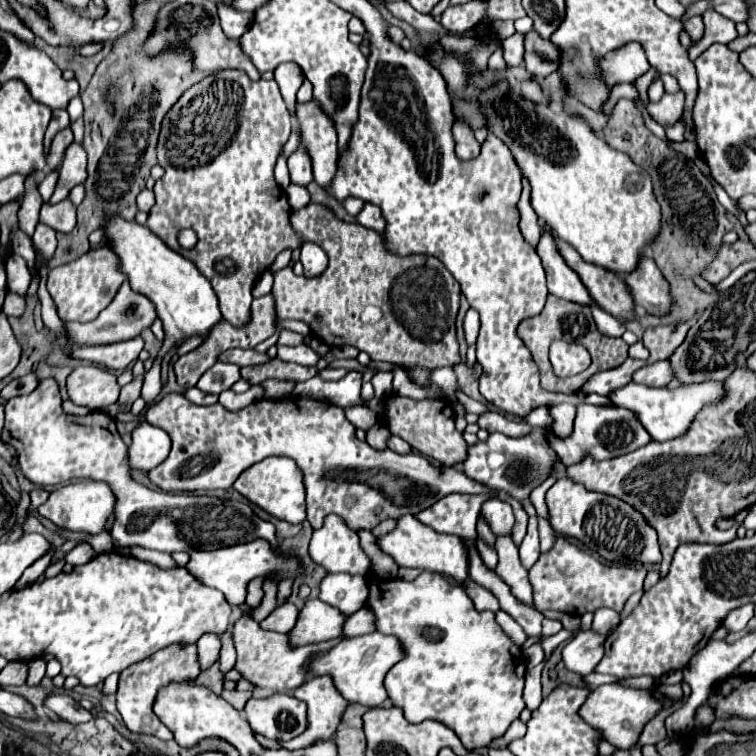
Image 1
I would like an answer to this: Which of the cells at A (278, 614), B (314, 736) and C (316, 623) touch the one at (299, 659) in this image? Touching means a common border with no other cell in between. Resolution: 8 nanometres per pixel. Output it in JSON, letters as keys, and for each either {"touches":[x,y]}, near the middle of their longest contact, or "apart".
{"A":{"touches":[272,630]},"B":{"touches":[299,685]},"C":{"touches":[309,643]}}

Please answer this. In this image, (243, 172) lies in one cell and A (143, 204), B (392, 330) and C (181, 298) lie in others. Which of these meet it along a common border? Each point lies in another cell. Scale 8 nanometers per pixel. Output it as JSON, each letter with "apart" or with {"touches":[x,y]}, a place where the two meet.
{"A":{"touches":[154,200]},"B":{"touches":[293,229]},"C":{"touches":[192,263]}}

